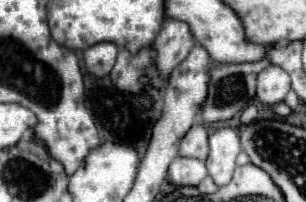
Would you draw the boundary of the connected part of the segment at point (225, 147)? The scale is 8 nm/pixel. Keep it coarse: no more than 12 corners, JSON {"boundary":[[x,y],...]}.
{"boundary":[[233,128],[209,136],[205,164],[217,186],[231,182],[239,152]]}

